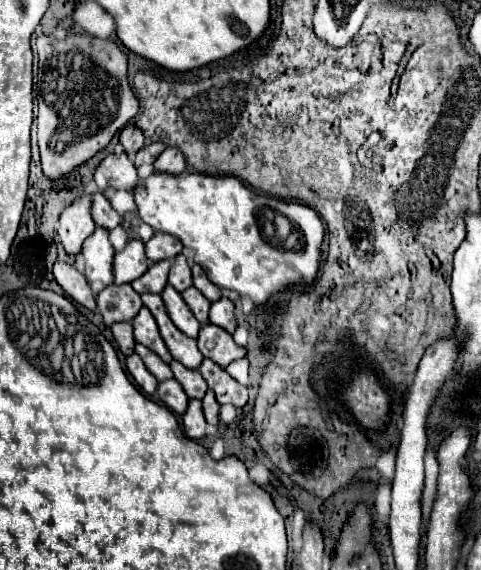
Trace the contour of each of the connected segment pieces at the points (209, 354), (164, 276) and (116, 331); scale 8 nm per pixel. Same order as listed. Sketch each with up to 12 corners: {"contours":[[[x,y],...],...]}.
{"contours":[[[214,324],[200,328],[198,348],[226,368],[246,356],[226,330]],[[170,260],[152,264],[132,282],[136,292],[160,294],[168,282]],[[130,322],[110,326],[120,352],[130,356],[136,340],[132,340]]]}

